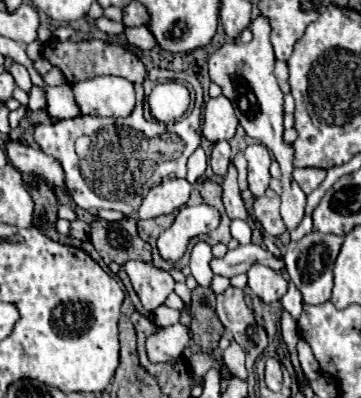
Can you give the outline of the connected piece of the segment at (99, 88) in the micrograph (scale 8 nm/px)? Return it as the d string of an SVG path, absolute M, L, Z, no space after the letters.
M94 77L72 85L82 115L128 117L134 111L134 85L118 77Z

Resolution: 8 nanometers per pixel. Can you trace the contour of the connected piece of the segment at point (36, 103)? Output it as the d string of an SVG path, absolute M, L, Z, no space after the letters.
M34 85L32 91L30 91L28 95L30 95L28 107L30 107L32 111L36 111L36 109L44 109L44 107L46 107L46 103L44 103L44 91L40 91L38 85Z

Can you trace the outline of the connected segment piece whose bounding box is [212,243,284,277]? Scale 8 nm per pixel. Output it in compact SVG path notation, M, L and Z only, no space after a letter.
M238 245L234 251L228 251L222 259L212 259L212 271L216 275L224 275L224 277L234 277L240 273L246 273L252 263L260 263L266 265L278 273L284 271L284 261L282 257L274 257L270 251L266 251L260 245Z

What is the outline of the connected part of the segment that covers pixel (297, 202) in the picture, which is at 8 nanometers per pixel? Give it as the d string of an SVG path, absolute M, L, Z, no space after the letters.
M258 15L252 25L250 25L254 39L250 41L250 45L228 45L228 47L220 47L216 49L210 59L210 79L222 89L222 93L232 101L236 117L240 121L240 125L244 127L246 135L264 143L272 155L276 157L280 169L282 169L282 221L286 225L288 231L294 231L302 217L304 217L304 207L306 207L306 195L304 191L296 185L296 181L292 179L292 145L284 145L282 141L282 117L284 117L284 95L276 83L274 77L274 51L272 51L272 43L270 43L270 35L272 35L272 25L268 23L268 19L264 19L264 15Z

